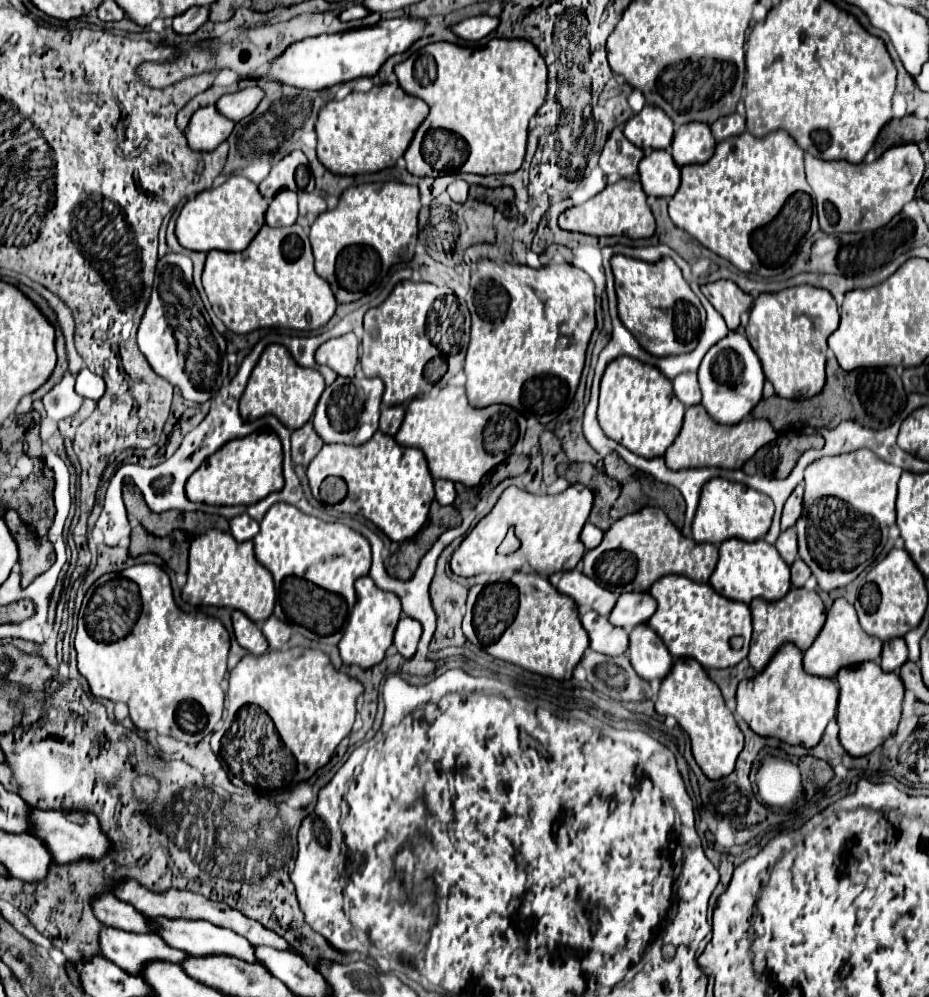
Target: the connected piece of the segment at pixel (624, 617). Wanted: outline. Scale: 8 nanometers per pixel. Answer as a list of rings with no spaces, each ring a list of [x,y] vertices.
[[[623,593],[611,609],[609,621],[611,625],[631,631],[635,625],[649,621],[655,609],[657,601],[651,597],[651,593]]]

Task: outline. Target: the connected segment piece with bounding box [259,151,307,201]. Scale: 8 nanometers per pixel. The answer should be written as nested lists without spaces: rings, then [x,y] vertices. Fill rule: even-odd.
[[[293,151],[287,157],[283,157],[277,165],[273,165],[271,173],[259,183],[259,191],[261,195],[271,201],[279,191],[283,189],[291,189],[297,191],[297,183],[295,183],[295,171],[299,165],[307,165],[307,157],[303,151]]]

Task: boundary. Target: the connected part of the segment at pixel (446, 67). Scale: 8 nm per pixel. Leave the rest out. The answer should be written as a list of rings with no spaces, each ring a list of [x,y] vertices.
[[[491,39],[483,49],[439,41],[429,43],[415,59],[395,65],[399,85],[413,97],[429,105],[427,119],[419,125],[407,153],[407,171],[413,175],[447,175],[447,173],[513,173],[523,165],[527,147],[529,119],[545,101],[547,65],[539,49],[527,39]]]

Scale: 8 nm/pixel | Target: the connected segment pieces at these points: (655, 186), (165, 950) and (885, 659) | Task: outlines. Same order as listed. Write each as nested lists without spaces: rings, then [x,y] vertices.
[[[667,149],[653,151],[651,155],[643,157],[639,163],[639,175],[647,195],[671,197],[679,189],[679,165],[675,165]]]
[[[105,927],[101,931],[101,951],[109,961],[135,975],[141,975],[151,961],[169,961],[181,965],[189,957],[187,953],[167,945],[155,933],[139,935],[113,927]]]
[[[895,637],[895,639],[883,643],[883,653],[881,653],[881,669],[883,671],[897,671],[905,661],[907,661],[905,639]]]

